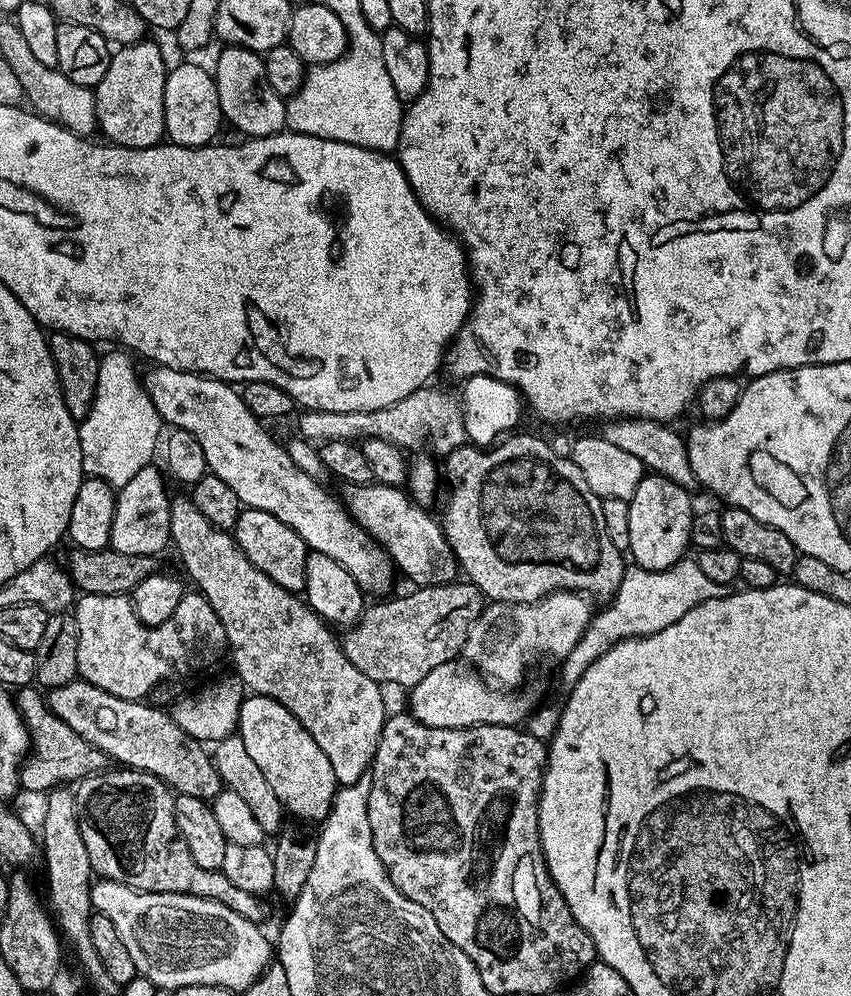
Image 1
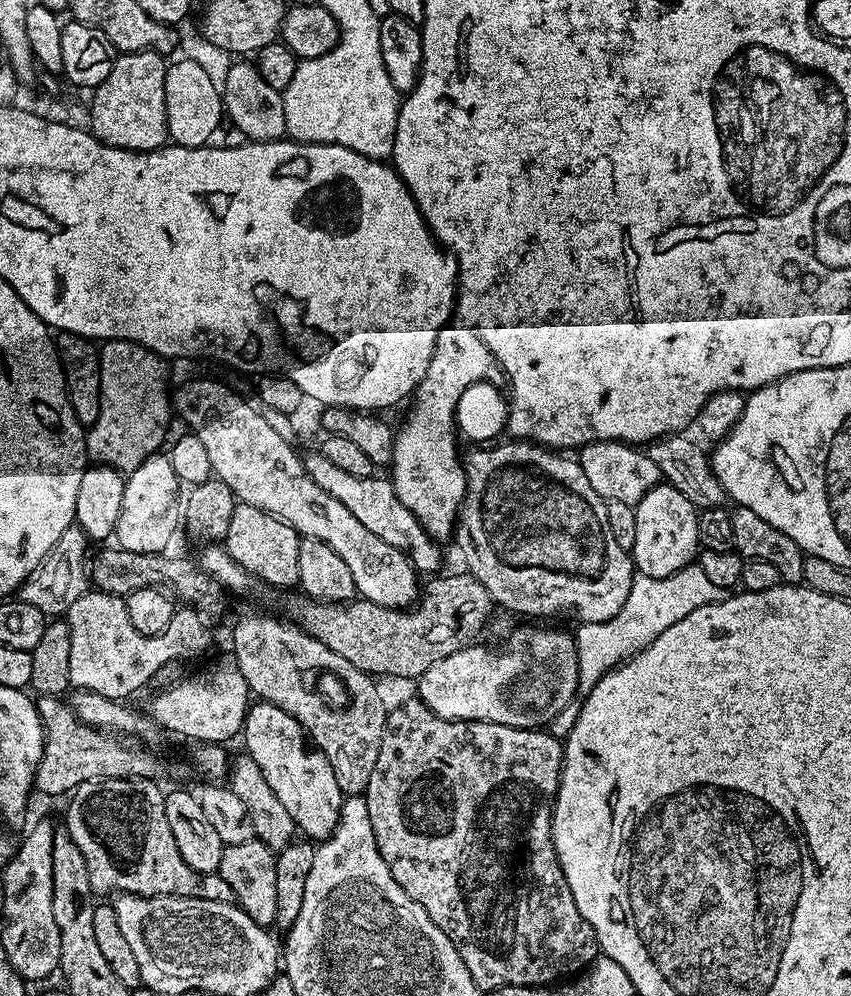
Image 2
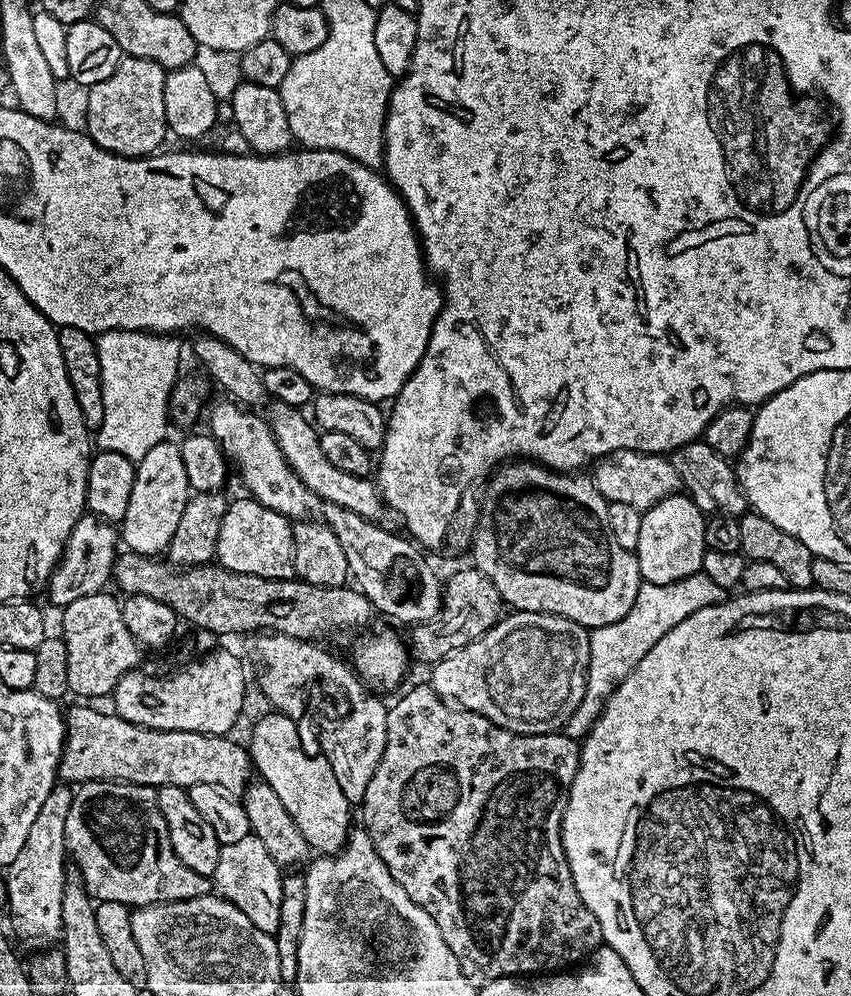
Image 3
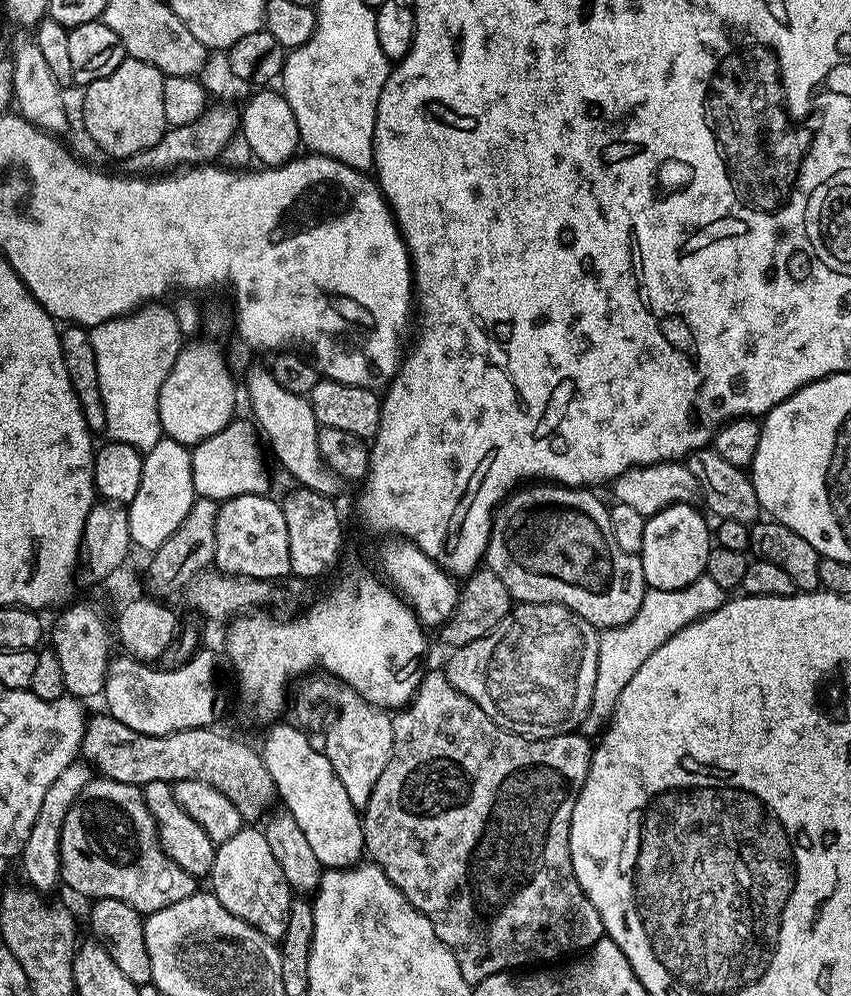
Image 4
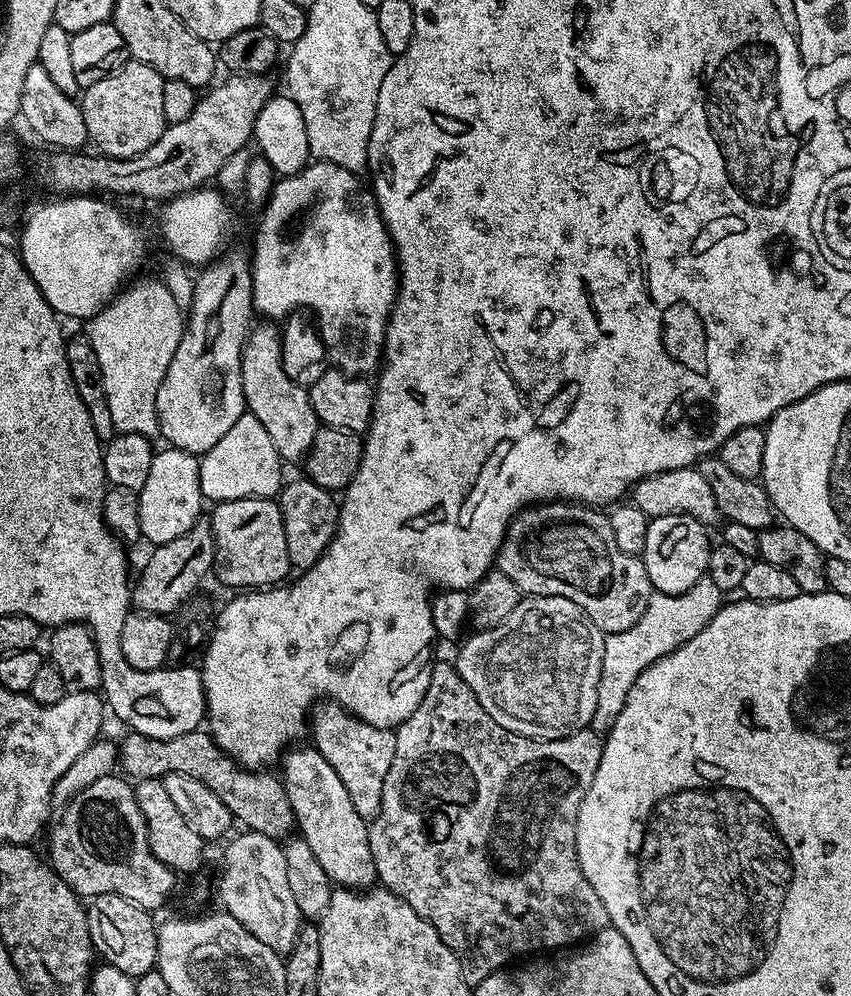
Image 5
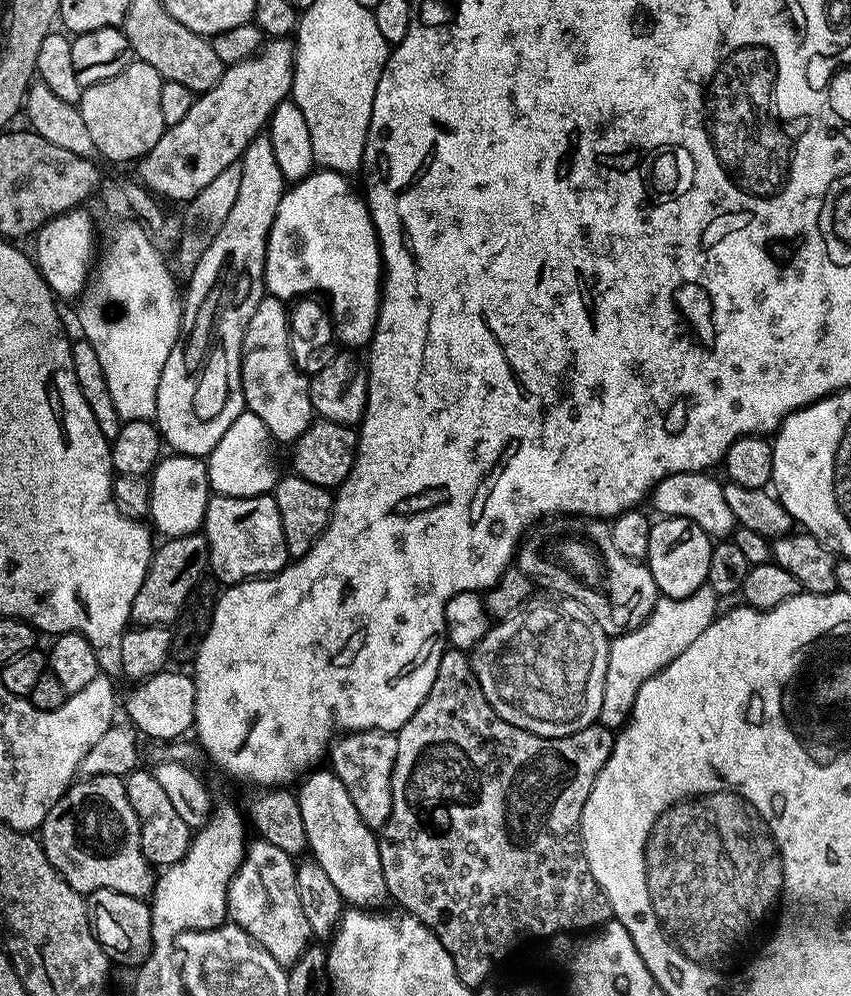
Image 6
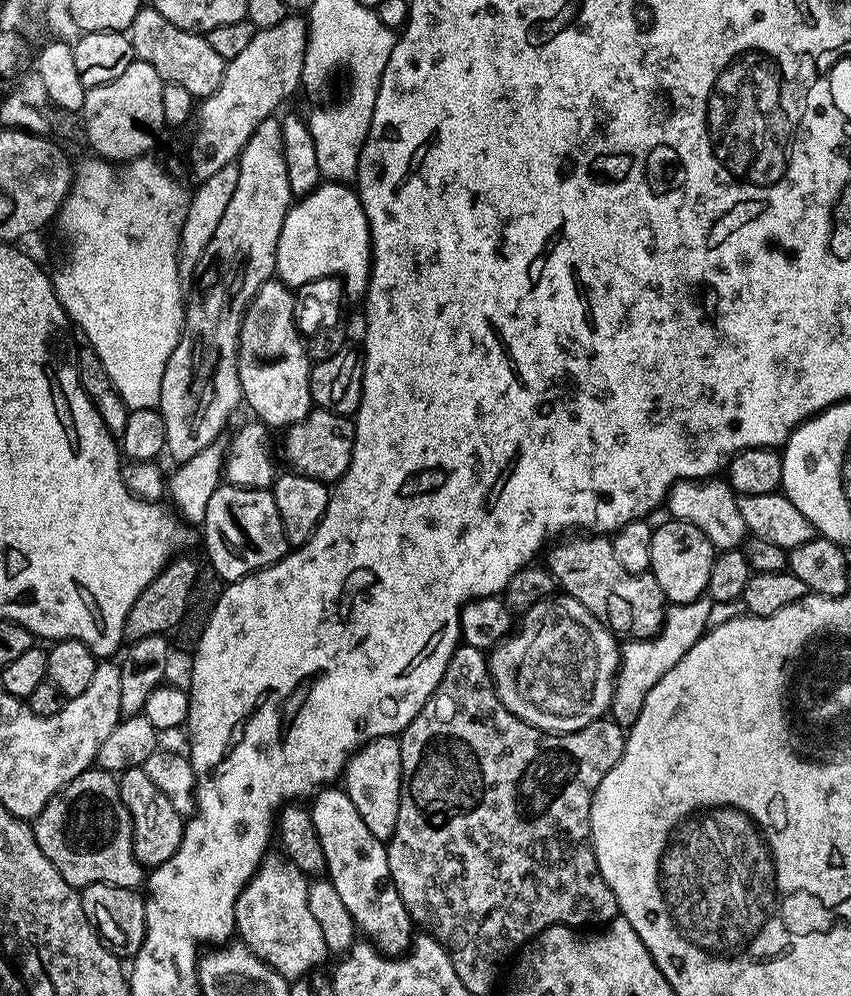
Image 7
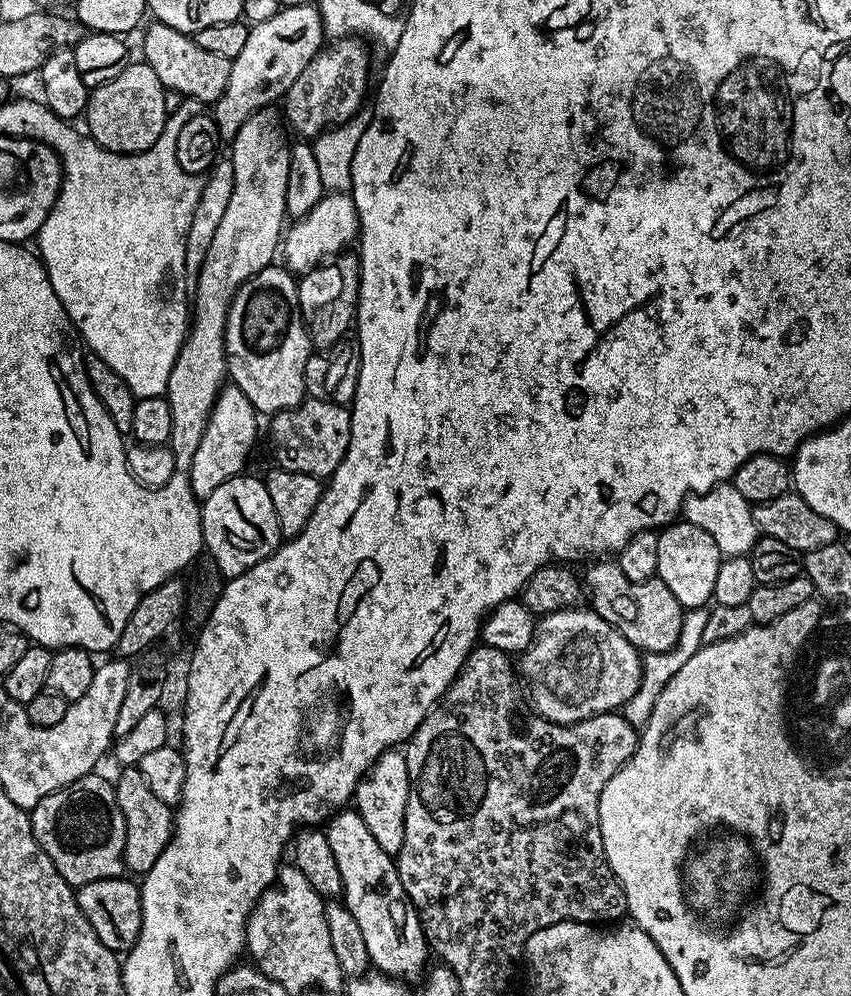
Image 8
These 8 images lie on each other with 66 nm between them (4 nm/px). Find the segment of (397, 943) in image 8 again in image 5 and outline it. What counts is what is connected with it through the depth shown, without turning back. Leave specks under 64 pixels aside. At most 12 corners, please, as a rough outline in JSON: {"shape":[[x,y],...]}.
{"shape":[[314,746],[282,760],[299,835],[333,885],[377,883],[368,824]]}

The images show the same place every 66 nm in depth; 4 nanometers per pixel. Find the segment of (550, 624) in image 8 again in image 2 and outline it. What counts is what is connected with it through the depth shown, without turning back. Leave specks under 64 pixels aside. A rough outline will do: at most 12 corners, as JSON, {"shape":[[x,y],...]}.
{"shape":[[524,628],[418,678],[438,718],[551,725],[578,696],[576,637]]}

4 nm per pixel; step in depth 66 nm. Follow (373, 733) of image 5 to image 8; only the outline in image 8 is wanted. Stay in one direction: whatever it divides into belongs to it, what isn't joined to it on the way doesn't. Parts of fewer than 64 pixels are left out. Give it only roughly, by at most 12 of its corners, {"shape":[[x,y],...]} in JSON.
{"shape":[[383,752],[356,787],[354,808],[394,858],[406,834],[410,770]]}

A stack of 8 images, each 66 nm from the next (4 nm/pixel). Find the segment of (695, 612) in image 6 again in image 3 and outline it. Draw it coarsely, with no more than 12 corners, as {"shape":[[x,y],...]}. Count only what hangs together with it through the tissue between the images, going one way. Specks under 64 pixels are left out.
{"shape":[[702,570],[641,583],[626,618],[589,631],[586,694],[565,722],[577,742],[614,690],[678,622],[723,604]]}

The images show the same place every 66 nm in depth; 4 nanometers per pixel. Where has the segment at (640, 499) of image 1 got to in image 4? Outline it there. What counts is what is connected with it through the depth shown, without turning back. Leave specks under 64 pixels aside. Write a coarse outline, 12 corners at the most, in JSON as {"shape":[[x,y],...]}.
{"shape":[[699,507],[647,517],[638,555],[648,588],[705,575],[714,536]]}

